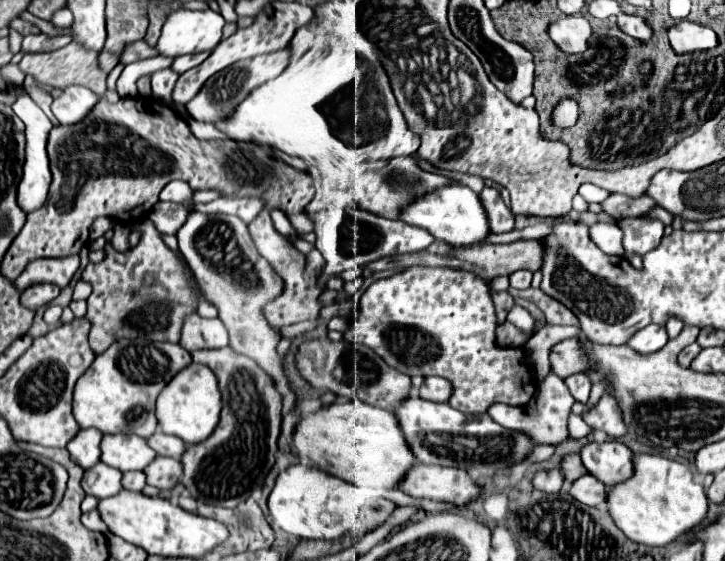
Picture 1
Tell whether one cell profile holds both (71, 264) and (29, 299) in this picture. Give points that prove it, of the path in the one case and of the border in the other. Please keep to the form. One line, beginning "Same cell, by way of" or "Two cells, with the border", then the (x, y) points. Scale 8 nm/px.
Two cells, with the border (20, 292), (23, 292), (23, 290), (26, 290), (27, 288), (34, 286), (35, 284), (42, 283), (55, 284), (56, 286), (59, 286), (60, 289)

